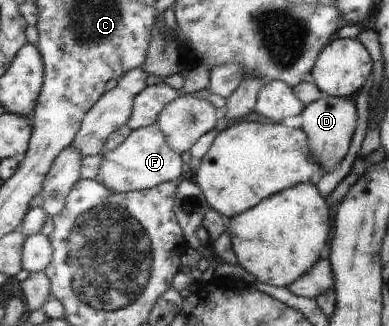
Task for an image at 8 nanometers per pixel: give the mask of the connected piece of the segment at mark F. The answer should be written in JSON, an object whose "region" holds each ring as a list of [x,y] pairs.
{"region":[[[154,124],[133,130],[120,147],[112,151],[106,150],[102,154],[99,171],[94,179],[104,183],[114,193],[128,193],[148,190],[176,179],[181,180],[186,175],[187,169],[182,155],[170,147],[164,131]]]}

